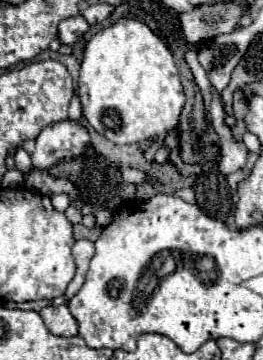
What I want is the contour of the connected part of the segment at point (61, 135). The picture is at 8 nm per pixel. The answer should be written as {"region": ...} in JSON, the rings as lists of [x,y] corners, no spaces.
{"region":[[[64,119],[46,125],[36,137],[32,165],[36,169],[50,169],[60,161],[72,161],[90,145],[90,133],[80,121]]]}

